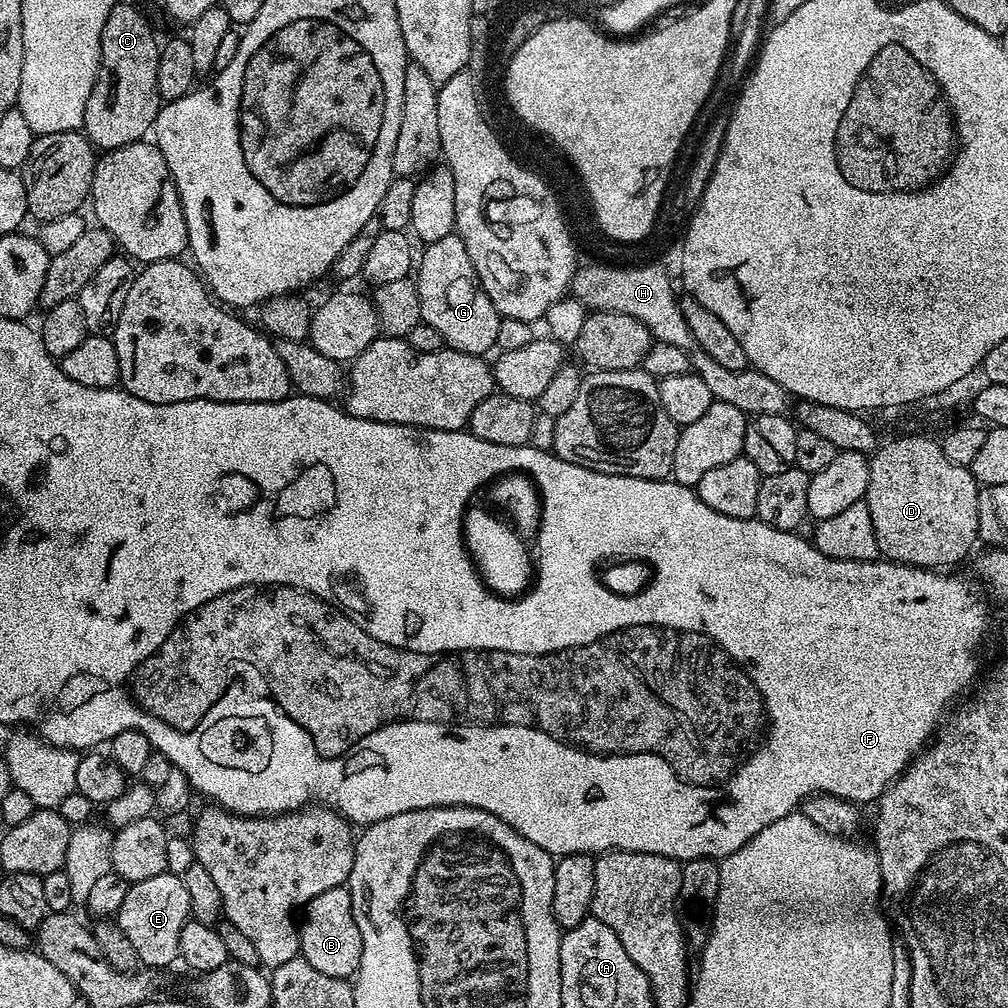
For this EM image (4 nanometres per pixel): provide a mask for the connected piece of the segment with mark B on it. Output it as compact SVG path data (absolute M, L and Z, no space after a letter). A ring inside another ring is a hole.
M347 887L326 890L304 905L298 920L300 930L300 955L314 970L330 974L330 978L348 980L355 977L360 968L362 934L358 934L358 922L354 922L352 899Z

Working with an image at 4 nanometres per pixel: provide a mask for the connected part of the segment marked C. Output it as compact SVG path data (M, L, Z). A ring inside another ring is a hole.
M118 2L110 10L110 18L106 18L106 26L102 26L100 39L100 69L94 82L94 90L86 102L84 115L85 136L100 150L121 148L127 144L143 141L144 136L153 131L156 116L160 113L162 101L158 94L158 58L161 45L156 44L156 36L148 25L148 20L132 4Z

